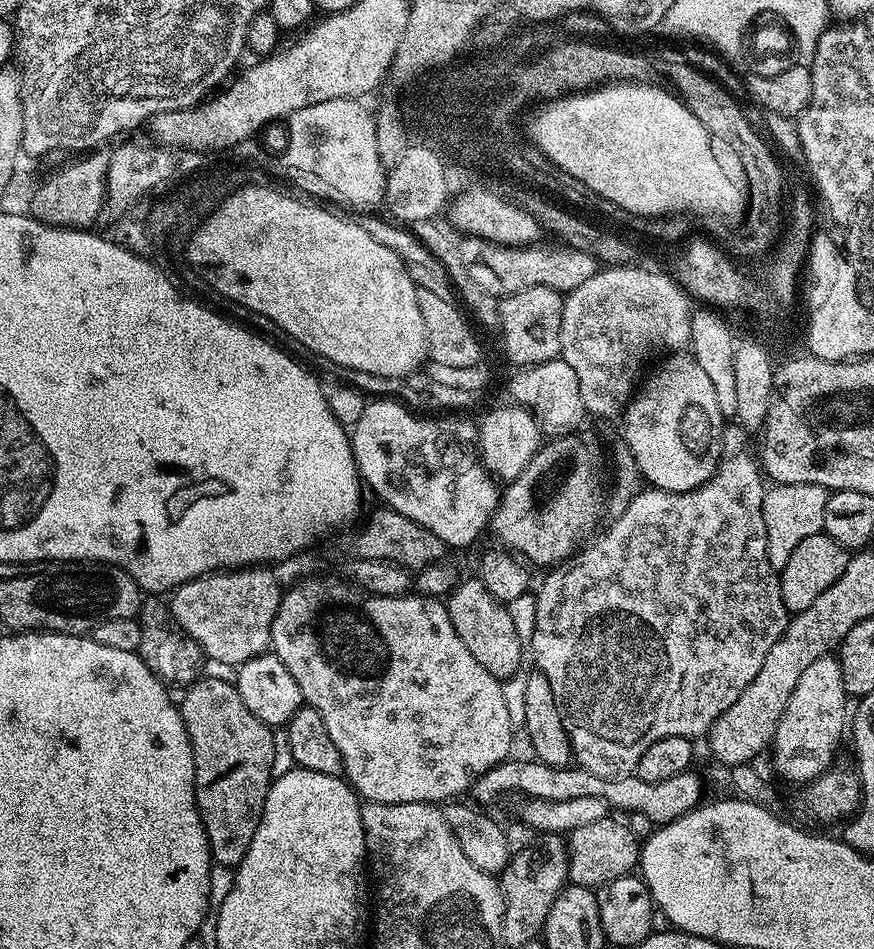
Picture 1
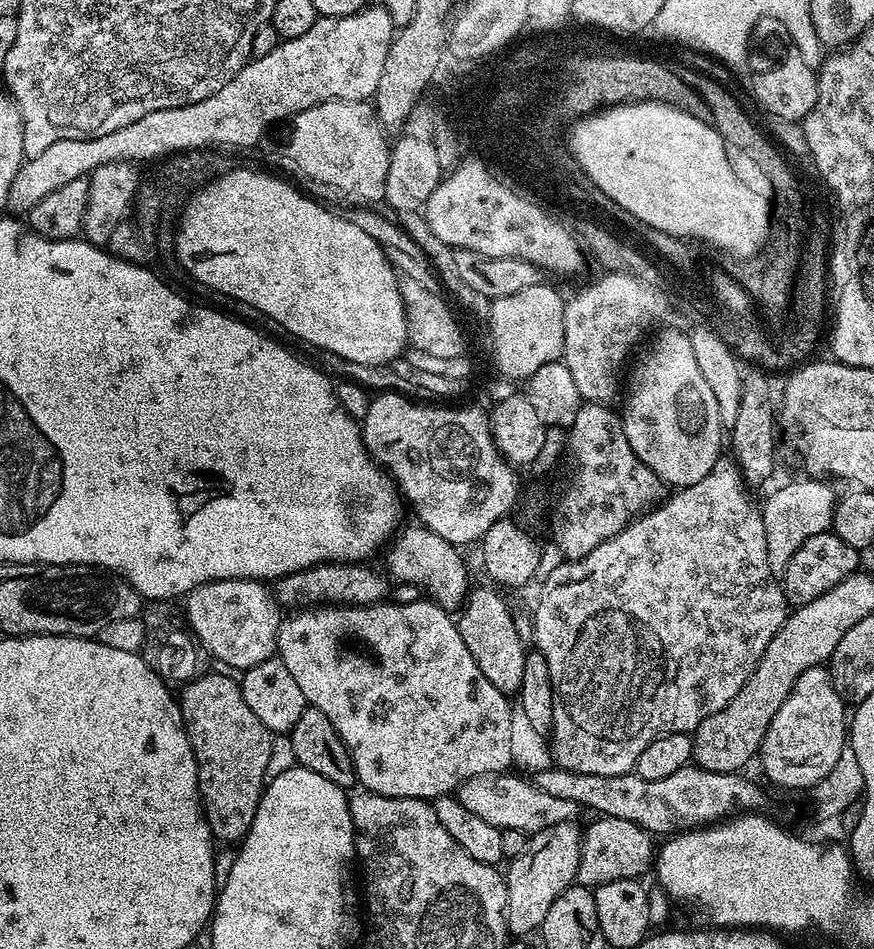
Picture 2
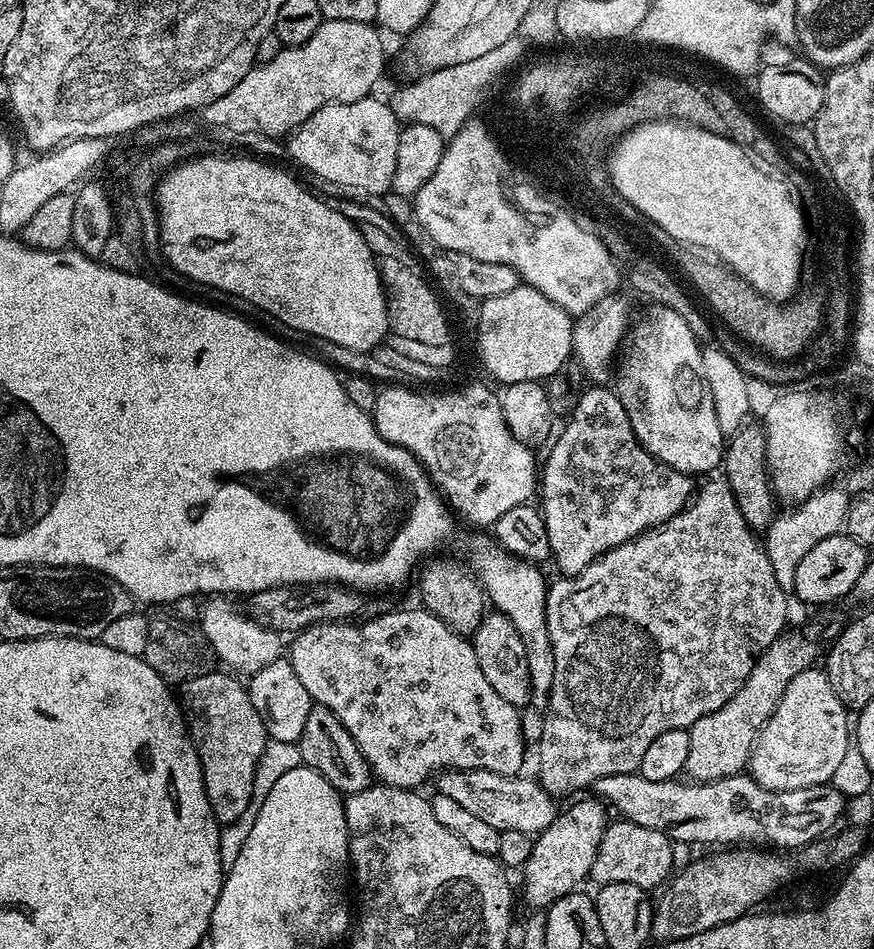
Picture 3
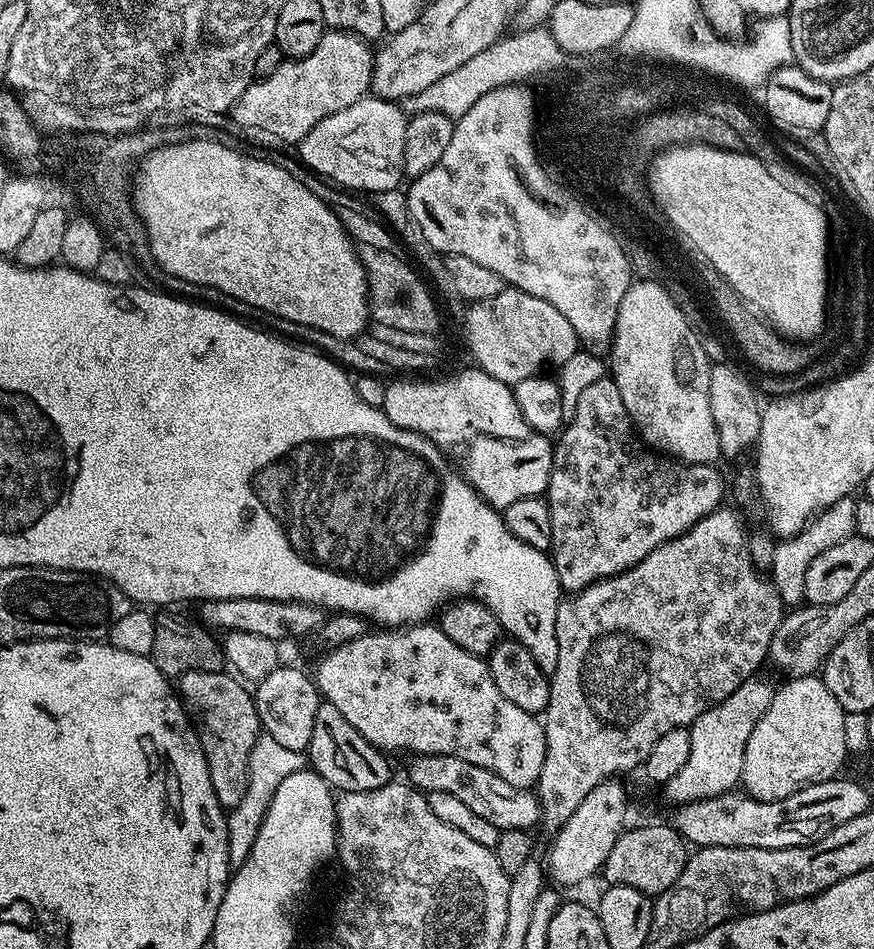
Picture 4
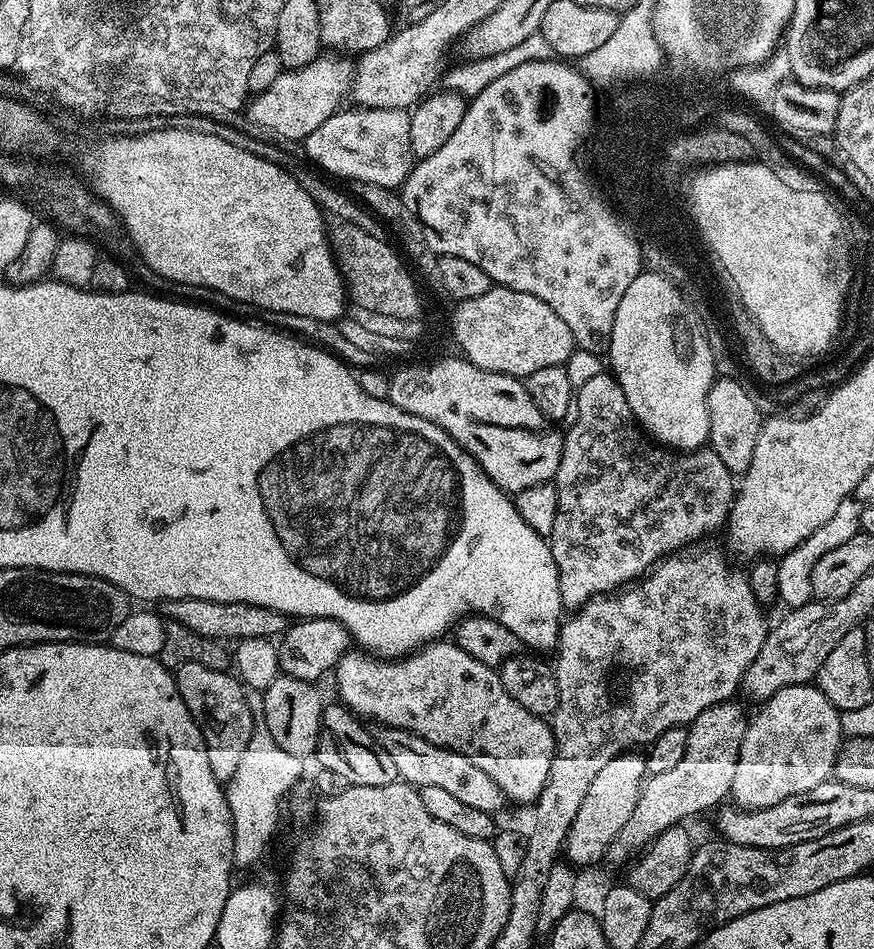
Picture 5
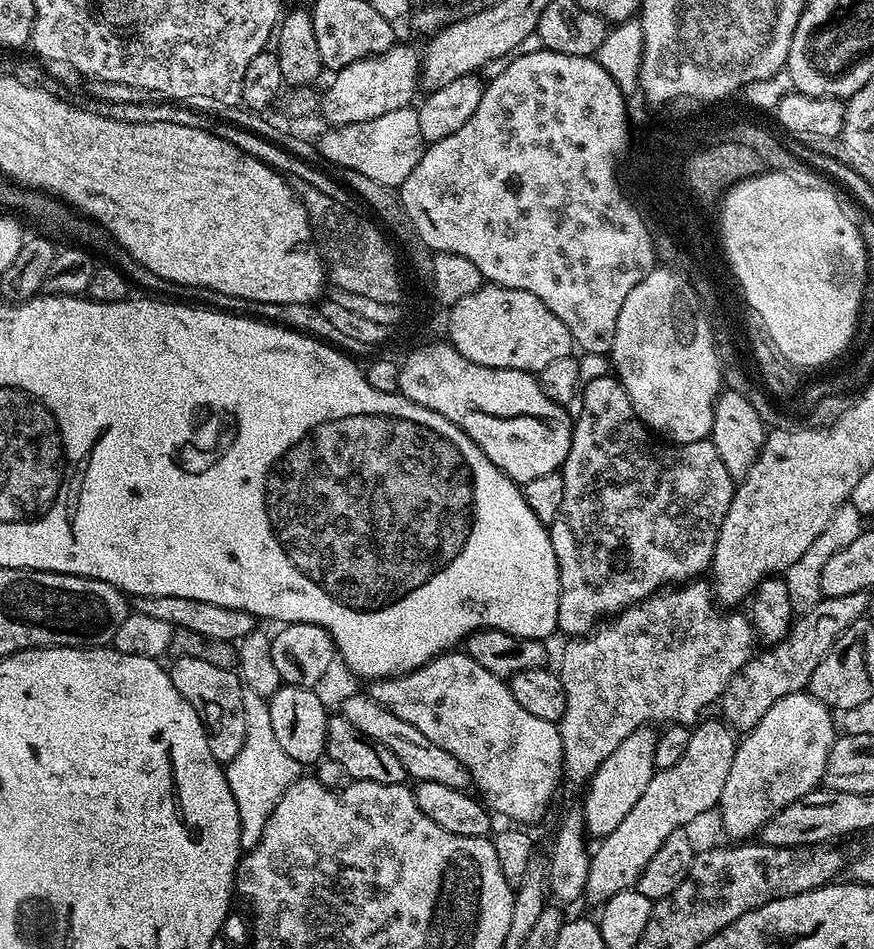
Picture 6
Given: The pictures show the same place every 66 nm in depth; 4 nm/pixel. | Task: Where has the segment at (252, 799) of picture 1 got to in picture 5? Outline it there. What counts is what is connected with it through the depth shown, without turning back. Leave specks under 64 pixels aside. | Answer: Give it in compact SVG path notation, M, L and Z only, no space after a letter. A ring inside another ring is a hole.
M186 662L178 666L174 675L178 694L200 728L214 774L222 782L232 780L258 723L257 717L252 714L245 685L231 671L210 670L210 666L201 666L199 662Z

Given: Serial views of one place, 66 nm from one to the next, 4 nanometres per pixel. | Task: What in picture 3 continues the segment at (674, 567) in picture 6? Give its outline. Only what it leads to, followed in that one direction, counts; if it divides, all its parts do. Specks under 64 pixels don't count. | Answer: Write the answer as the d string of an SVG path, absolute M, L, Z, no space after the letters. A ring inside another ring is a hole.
M588 386L577 398L572 417L558 436L559 432L551 441L548 457L542 460L538 500L546 522L546 538L550 538L550 560L556 563L560 576L576 576L610 549L630 542L650 528L665 524L674 514L681 512L694 495L693 477L689 473L660 463L640 445L630 426L630 418L611 387Z

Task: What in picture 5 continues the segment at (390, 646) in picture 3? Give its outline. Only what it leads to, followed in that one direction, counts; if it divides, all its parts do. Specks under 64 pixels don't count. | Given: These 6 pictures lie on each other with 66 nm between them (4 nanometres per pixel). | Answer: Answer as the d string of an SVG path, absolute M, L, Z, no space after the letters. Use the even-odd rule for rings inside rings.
M441 638L431 644L424 645L423 648L403 658L381 658L363 650L349 650L336 664L335 676L336 688L340 691L339 703L343 704L348 711L355 712L357 717L363 718L365 721L377 720L375 723L380 726L401 728L407 732L413 732L438 746L466 754L470 758L470 762L474 762L474 766L479 766L485 774L490 774L490 778L494 778L494 782L498 782L498 786L504 791L505 797L509 801L517 800L520 804L531 805L542 794L542 786L546 786L550 774L550 762L556 753L556 743L554 742L551 723L545 717L530 714L530 710L518 706L518 702L514 702L514 698L510 698L510 694L506 694L506 690L500 681L499 671L495 668L487 668L482 662L478 662L478 658L470 658L470 654L466 654L466 650L459 648L455 642L449 642L447 639Z

